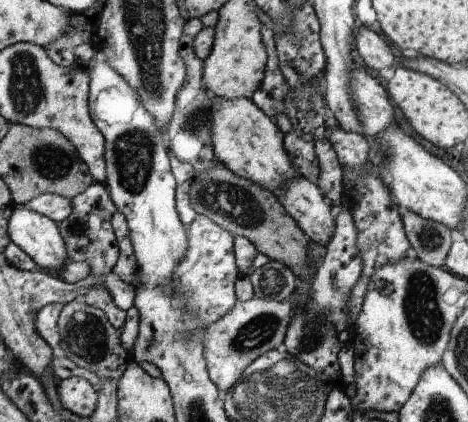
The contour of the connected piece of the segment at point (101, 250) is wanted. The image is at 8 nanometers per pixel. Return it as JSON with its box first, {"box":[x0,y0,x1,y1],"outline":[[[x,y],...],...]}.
{"box":[59,182,120,277],"outline":[[[93,182],[80,195],[72,198],[73,212],[59,224],[72,263],[89,263],[91,276],[100,277],[113,272],[120,260],[120,245],[112,227],[112,216],[117,213],[116,203],[106,184]]]}

